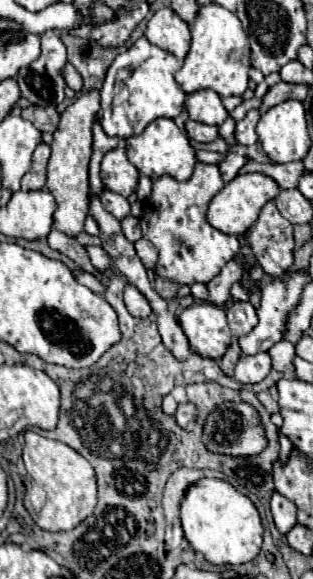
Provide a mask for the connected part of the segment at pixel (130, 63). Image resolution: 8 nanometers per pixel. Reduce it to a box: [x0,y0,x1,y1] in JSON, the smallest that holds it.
[99,36,187,138]

